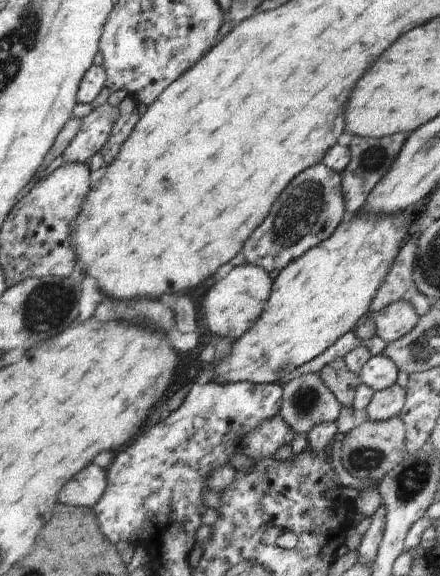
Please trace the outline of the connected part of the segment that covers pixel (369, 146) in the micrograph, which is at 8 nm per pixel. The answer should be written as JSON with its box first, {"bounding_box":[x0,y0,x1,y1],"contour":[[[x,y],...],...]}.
{"bounding_box":[341,133,406,215],"contour":[[[394,133],[380,138],[352,136],[350,144],[346,145],[350,149],[351,160],[341,175],[342,196],[347,215],[356,213],[366,204],[366,198],[372,192],[374,186],[392,168],[398,152],[400,152],[404,142],[406,142],[406,135],[406,133]]]}

